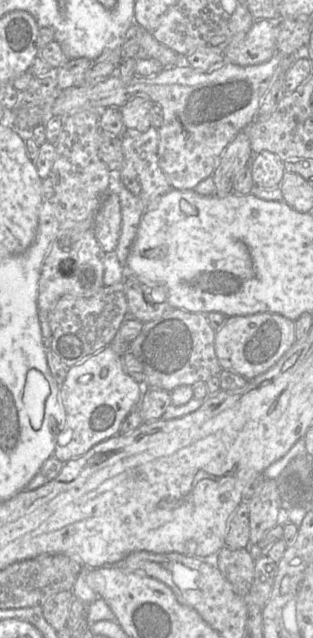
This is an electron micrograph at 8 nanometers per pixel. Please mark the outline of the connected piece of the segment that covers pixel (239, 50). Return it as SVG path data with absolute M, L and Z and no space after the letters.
M259 19L246 33L239 33L232 39L224 56L227 62L250 66L267 62L276 53L276 27L267 19Z

